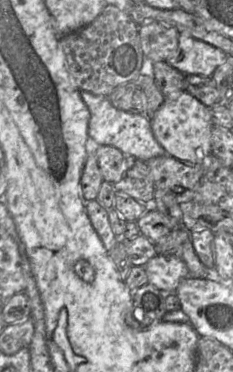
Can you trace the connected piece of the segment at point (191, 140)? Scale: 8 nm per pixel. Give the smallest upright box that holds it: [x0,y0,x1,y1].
[150,91,213,164]

